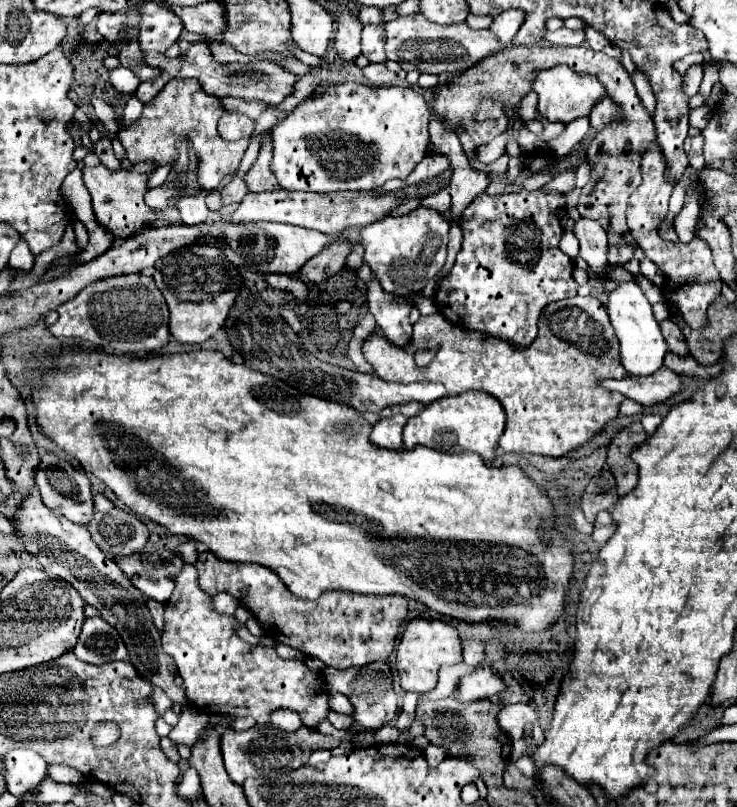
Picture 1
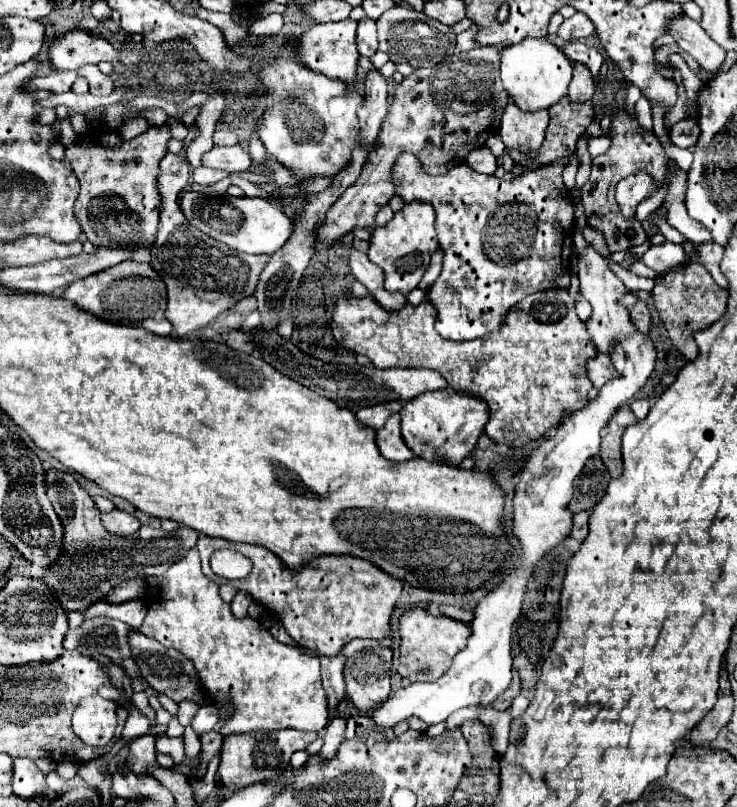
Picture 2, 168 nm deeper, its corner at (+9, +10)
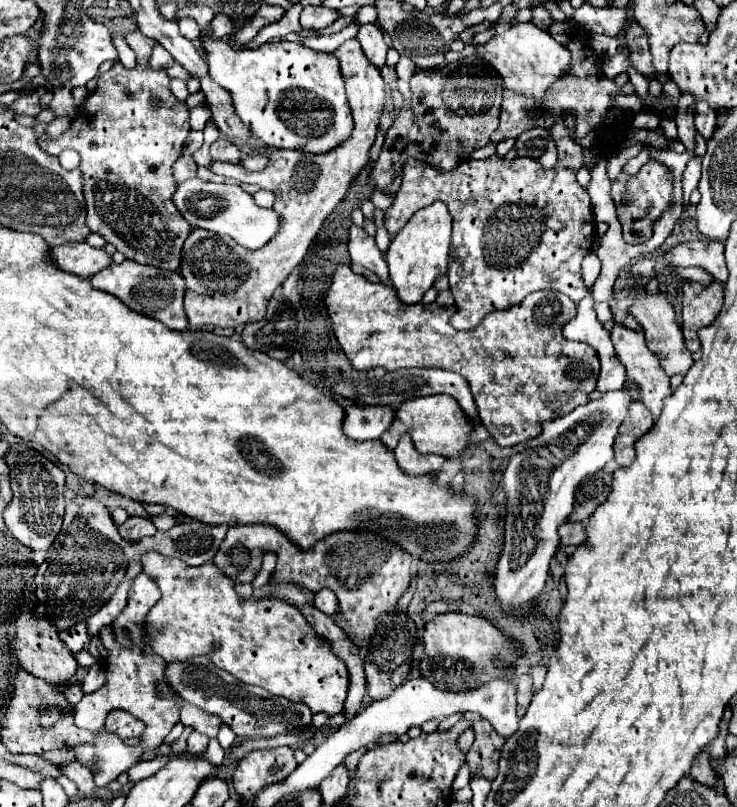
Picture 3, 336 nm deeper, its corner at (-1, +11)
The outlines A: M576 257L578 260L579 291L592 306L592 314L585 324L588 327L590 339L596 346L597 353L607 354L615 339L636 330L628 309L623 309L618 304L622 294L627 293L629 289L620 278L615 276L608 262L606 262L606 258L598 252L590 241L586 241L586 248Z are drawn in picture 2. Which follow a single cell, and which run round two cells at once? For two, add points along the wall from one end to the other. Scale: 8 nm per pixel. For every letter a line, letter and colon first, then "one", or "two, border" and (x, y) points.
A: one

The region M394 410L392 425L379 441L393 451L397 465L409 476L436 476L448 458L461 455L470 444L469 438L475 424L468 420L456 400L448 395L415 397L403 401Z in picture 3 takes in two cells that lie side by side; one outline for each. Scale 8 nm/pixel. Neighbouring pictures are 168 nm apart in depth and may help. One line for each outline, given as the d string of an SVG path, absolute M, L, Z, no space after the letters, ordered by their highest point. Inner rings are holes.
M438 394L415 397L414 399L403 401L394 410L395 415L392 425L379 439L389 451L394 452L397 442L399 442L401 435L404 433L411 437L416 451L422 455L435 454L455 458L461 455L466 450L466 446L470 444L469 438L472 431L474 431L475 424L468 420L456 400L453 400L448 395Z
M406 433L401 435L393 453L400 469L412 477L436 476L449 458L442 455L418 453L412 444L411 437Z

